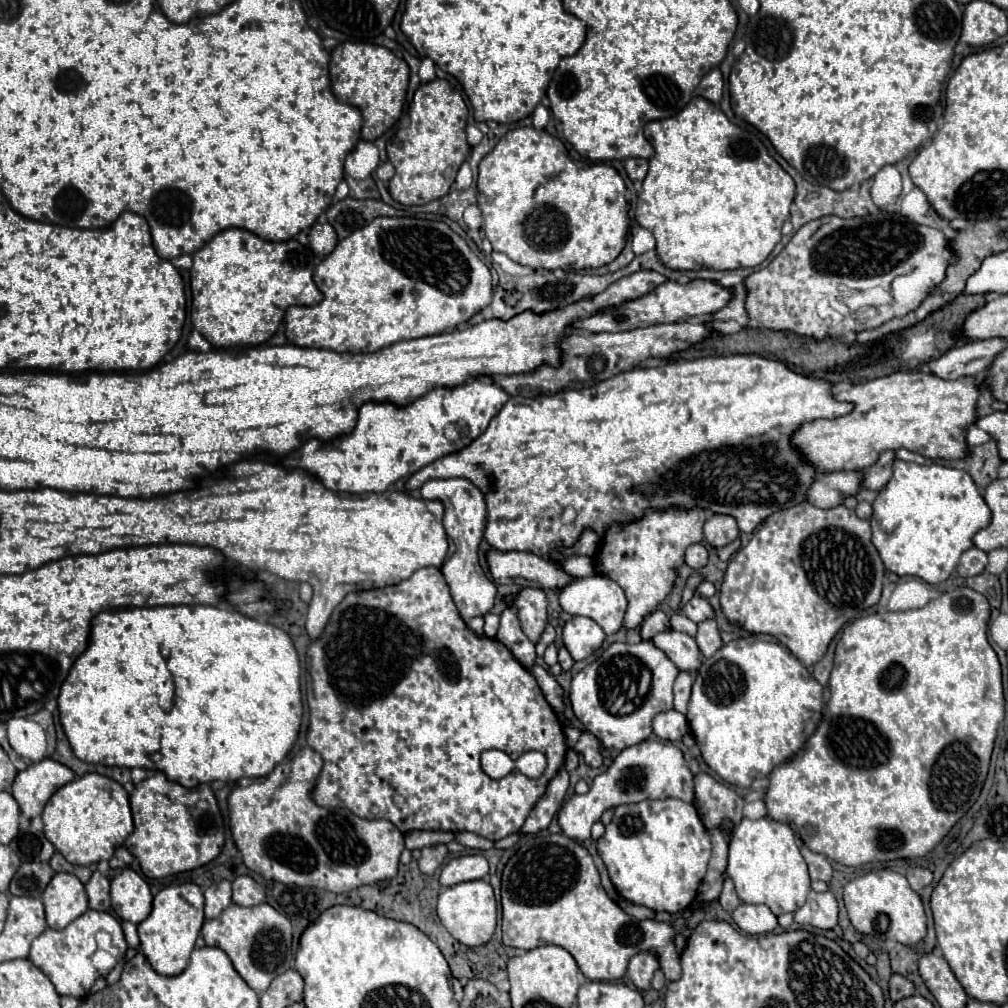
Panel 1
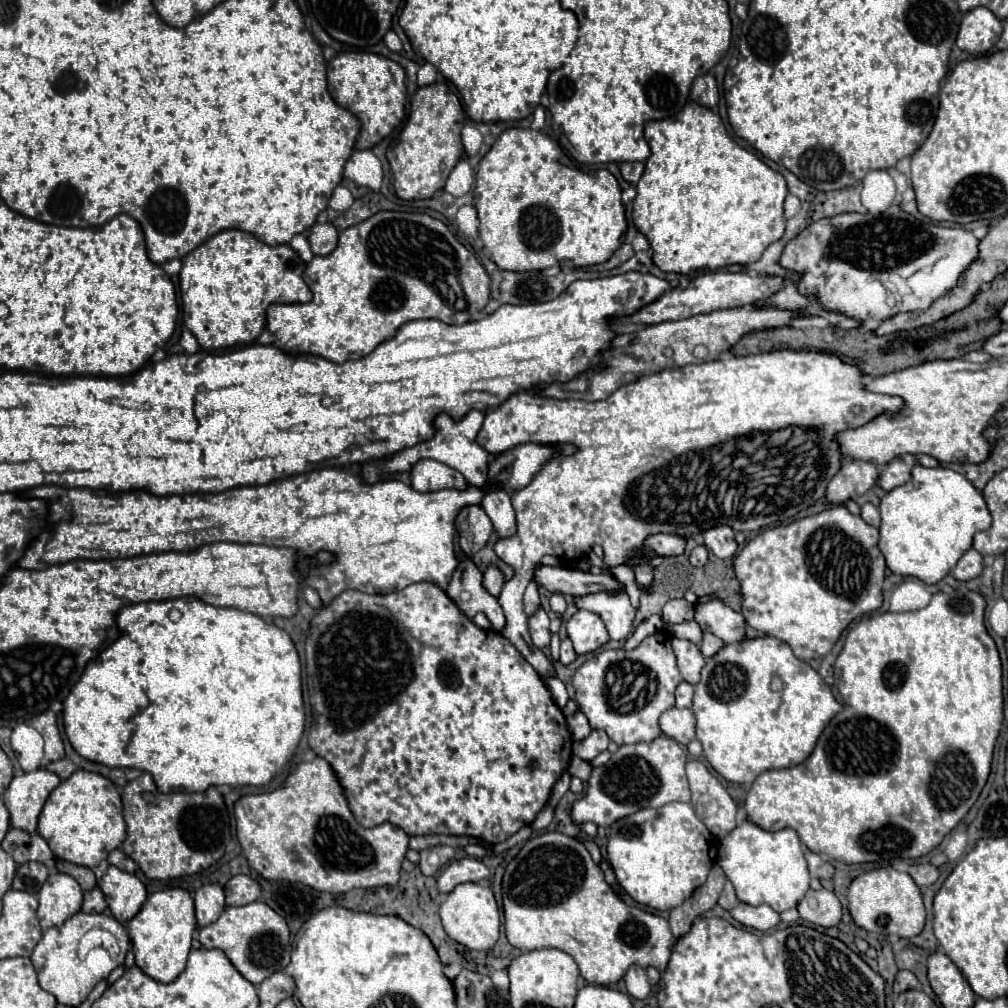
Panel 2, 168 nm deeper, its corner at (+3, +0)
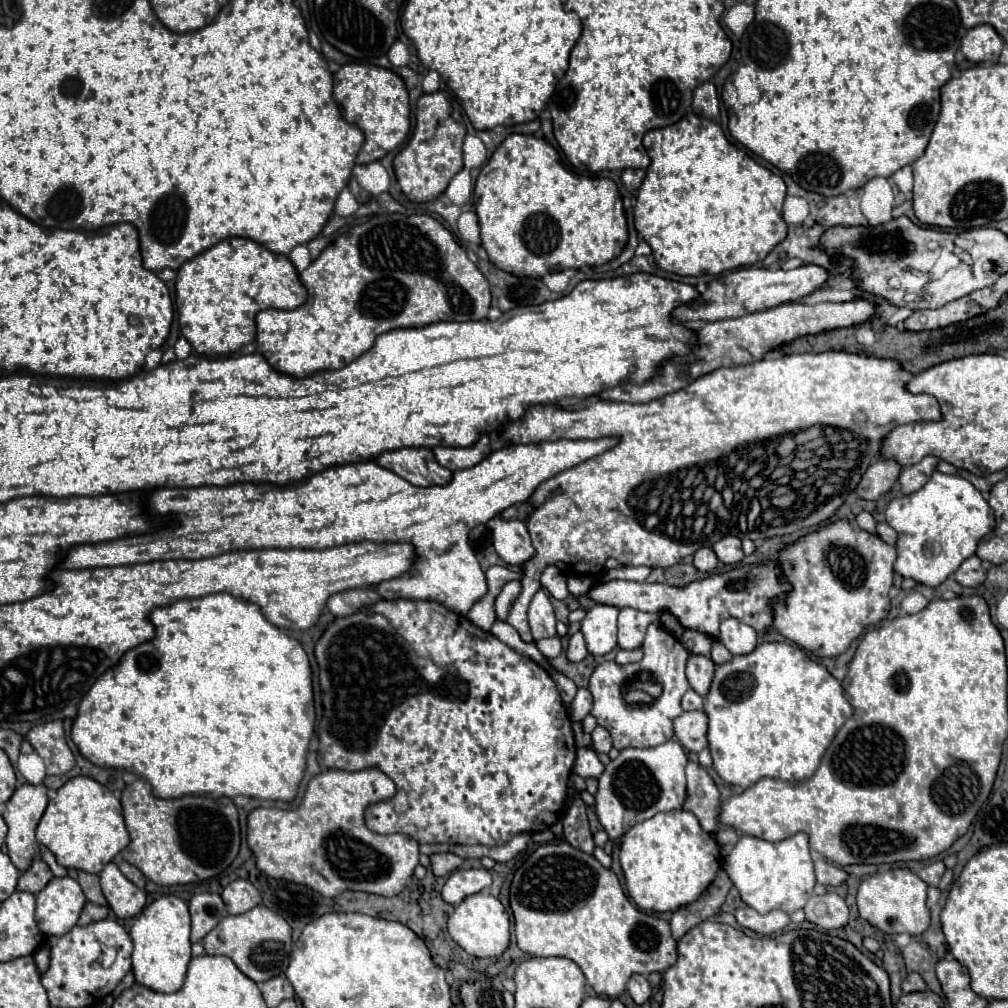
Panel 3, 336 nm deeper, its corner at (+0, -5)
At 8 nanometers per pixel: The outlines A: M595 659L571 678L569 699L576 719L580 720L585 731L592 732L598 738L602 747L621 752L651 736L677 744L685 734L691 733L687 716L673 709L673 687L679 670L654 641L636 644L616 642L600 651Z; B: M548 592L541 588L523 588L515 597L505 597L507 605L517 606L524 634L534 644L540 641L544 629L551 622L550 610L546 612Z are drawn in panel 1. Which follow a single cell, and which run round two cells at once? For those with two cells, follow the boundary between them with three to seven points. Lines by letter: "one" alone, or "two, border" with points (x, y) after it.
A: two, border (672, 709), (660, 711), (652, 719), (653, 735)
B: one

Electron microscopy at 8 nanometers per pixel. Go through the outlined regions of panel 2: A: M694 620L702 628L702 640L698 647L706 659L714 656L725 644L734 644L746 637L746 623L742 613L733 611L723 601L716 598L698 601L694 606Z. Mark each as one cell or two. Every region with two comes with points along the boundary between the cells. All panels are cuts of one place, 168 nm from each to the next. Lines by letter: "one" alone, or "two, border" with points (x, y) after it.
A: two, border (702, 631), (710, 631), (725, 643)

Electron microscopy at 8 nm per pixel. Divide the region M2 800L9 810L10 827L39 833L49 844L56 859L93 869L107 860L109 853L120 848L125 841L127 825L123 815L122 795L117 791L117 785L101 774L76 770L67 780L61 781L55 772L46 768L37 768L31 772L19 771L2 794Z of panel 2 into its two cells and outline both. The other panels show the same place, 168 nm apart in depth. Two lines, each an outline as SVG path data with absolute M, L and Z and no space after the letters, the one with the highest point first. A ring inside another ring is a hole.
M37 768L37 770L31 772L17 772L9 783L7 791L2 794L3 803L7 806L10 814L10 827L19 828L26 832L35 832L43 805L49 798L49 794L57 788L60 782L62 781L59 776L46 768Z
M76 770L49 794L36 832L47 841L56 859L93 869L125 841L127 825L117 785L101 774Z

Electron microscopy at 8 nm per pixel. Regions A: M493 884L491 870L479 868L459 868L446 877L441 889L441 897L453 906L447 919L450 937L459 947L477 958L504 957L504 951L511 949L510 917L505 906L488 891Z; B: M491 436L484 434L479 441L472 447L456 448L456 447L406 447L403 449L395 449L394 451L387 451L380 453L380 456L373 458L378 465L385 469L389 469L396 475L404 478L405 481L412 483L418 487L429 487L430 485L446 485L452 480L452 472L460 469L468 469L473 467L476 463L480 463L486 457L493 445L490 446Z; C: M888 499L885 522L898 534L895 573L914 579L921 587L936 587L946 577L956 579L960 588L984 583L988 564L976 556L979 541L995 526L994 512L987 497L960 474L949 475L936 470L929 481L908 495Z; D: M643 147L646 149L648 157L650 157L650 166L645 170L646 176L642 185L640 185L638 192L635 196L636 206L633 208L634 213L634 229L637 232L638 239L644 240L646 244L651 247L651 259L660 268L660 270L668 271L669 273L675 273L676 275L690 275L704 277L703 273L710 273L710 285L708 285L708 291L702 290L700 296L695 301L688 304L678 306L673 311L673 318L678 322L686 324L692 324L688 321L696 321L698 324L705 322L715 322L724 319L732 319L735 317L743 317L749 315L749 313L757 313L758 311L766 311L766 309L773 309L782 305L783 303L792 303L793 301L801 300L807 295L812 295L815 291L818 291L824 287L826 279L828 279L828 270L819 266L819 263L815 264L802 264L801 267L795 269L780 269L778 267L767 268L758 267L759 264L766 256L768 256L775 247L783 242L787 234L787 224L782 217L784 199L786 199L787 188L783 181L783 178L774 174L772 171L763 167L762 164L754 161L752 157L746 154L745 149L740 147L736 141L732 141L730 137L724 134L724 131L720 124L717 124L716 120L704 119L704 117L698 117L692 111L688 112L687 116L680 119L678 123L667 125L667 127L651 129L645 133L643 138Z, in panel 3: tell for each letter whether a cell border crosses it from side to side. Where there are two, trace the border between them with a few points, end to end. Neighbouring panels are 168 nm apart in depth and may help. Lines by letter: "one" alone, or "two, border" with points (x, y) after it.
A: two, border (487, 891), (483, 890), (470, 894), (453, 906)
B: two, border (433, 449), (432, 452), (435, 458), (452, 471)
C: two, border (975, 554), (966, 558), (957, 567), (952, 573), (952, 578)
D: two, border (755, 265), (738, 267), (711, 277)

